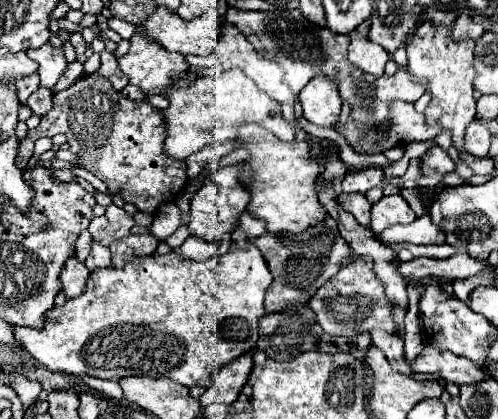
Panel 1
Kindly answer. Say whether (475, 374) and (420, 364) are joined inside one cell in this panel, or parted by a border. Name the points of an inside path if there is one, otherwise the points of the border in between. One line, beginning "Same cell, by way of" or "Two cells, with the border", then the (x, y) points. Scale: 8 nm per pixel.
Same cell, by way of (468, 367)

